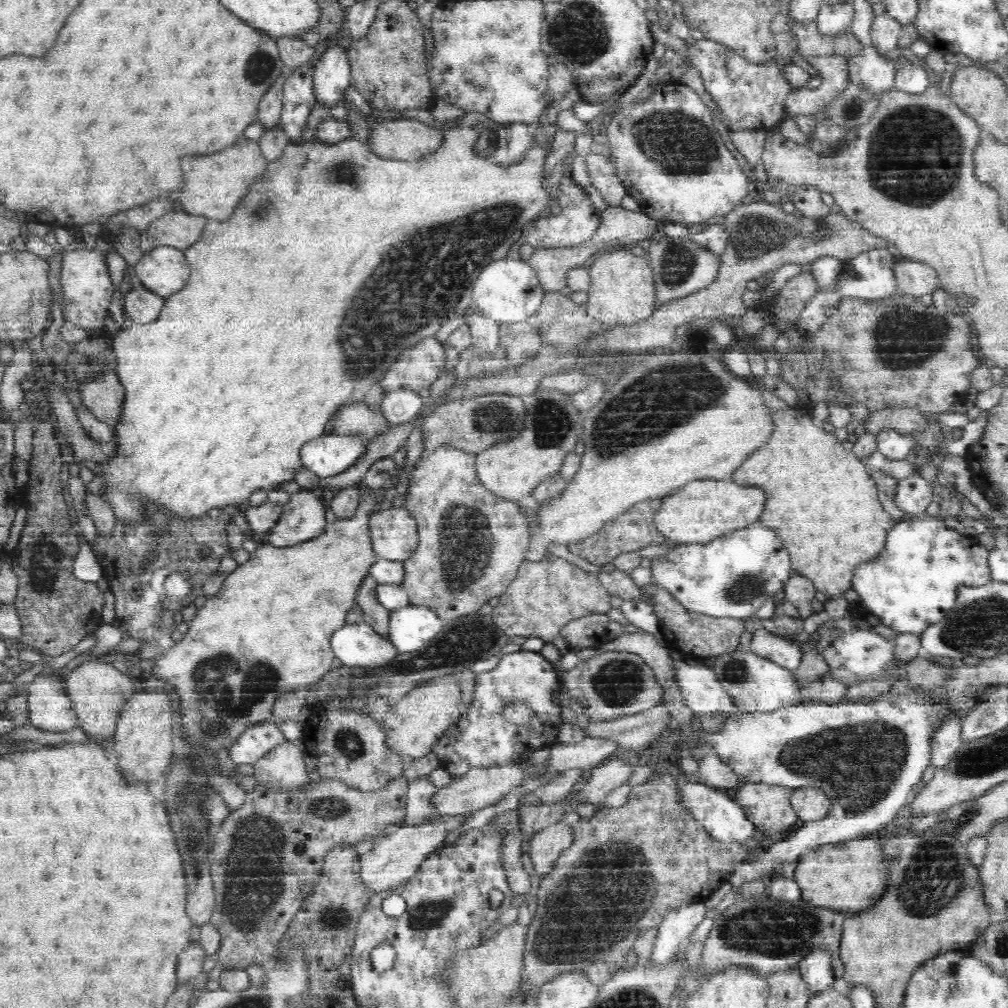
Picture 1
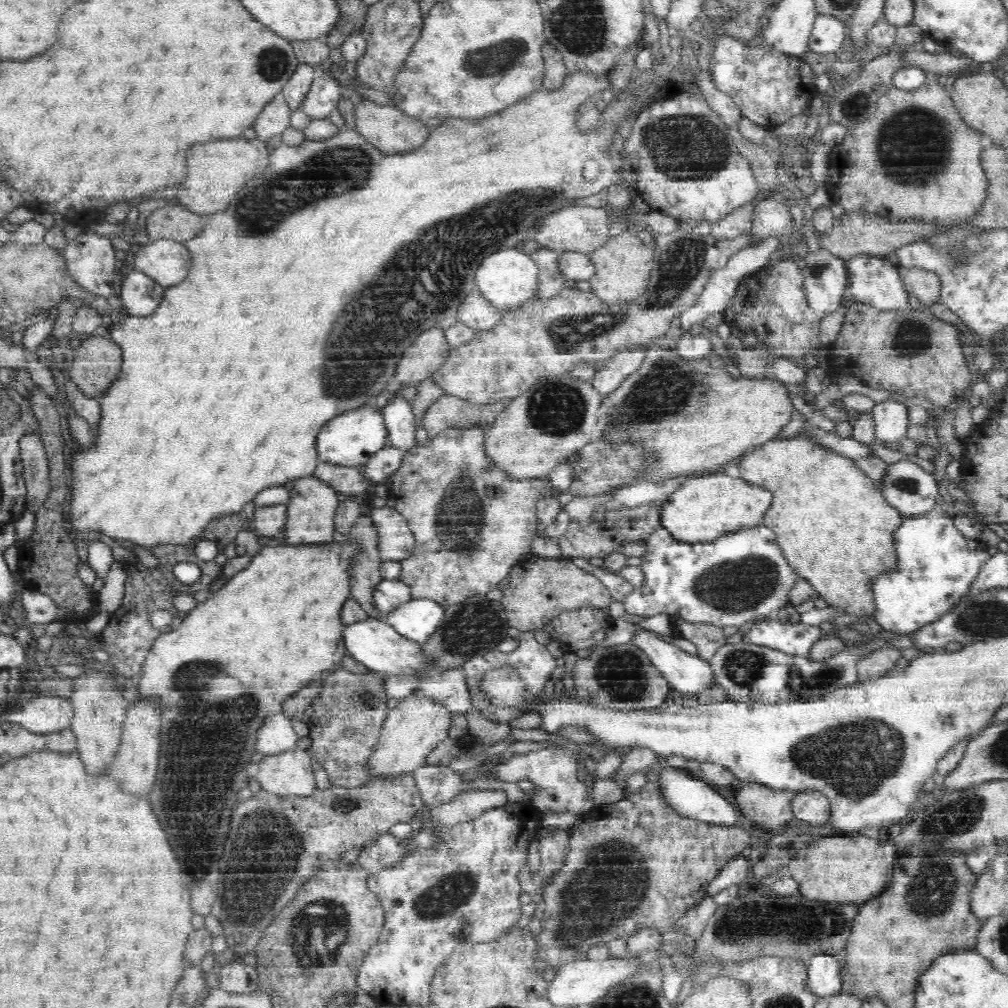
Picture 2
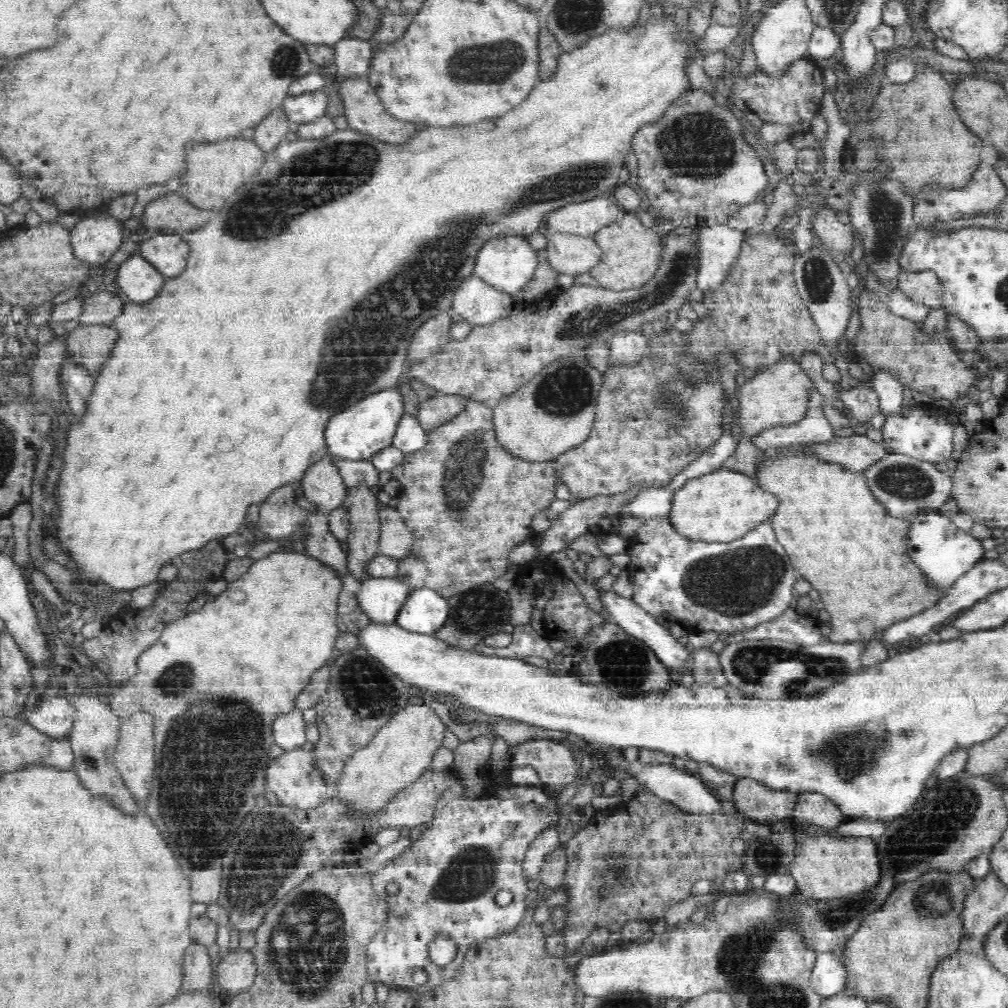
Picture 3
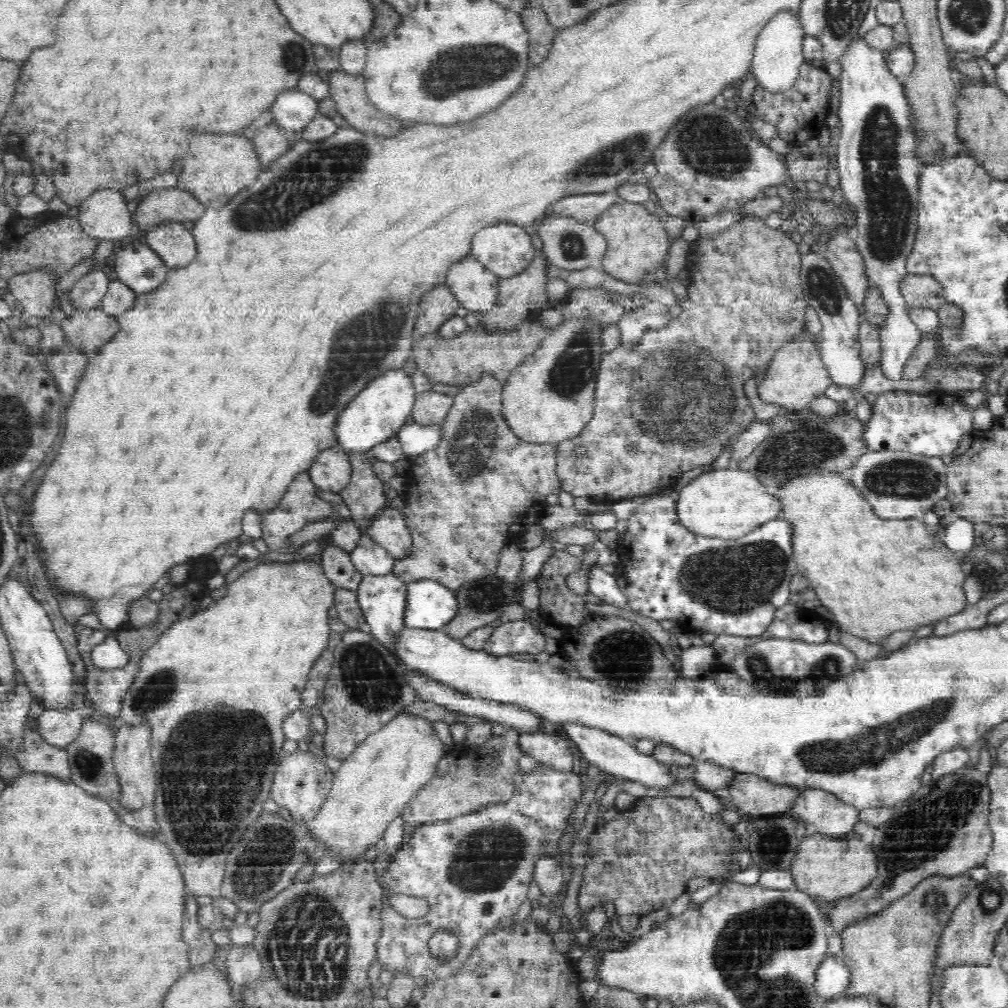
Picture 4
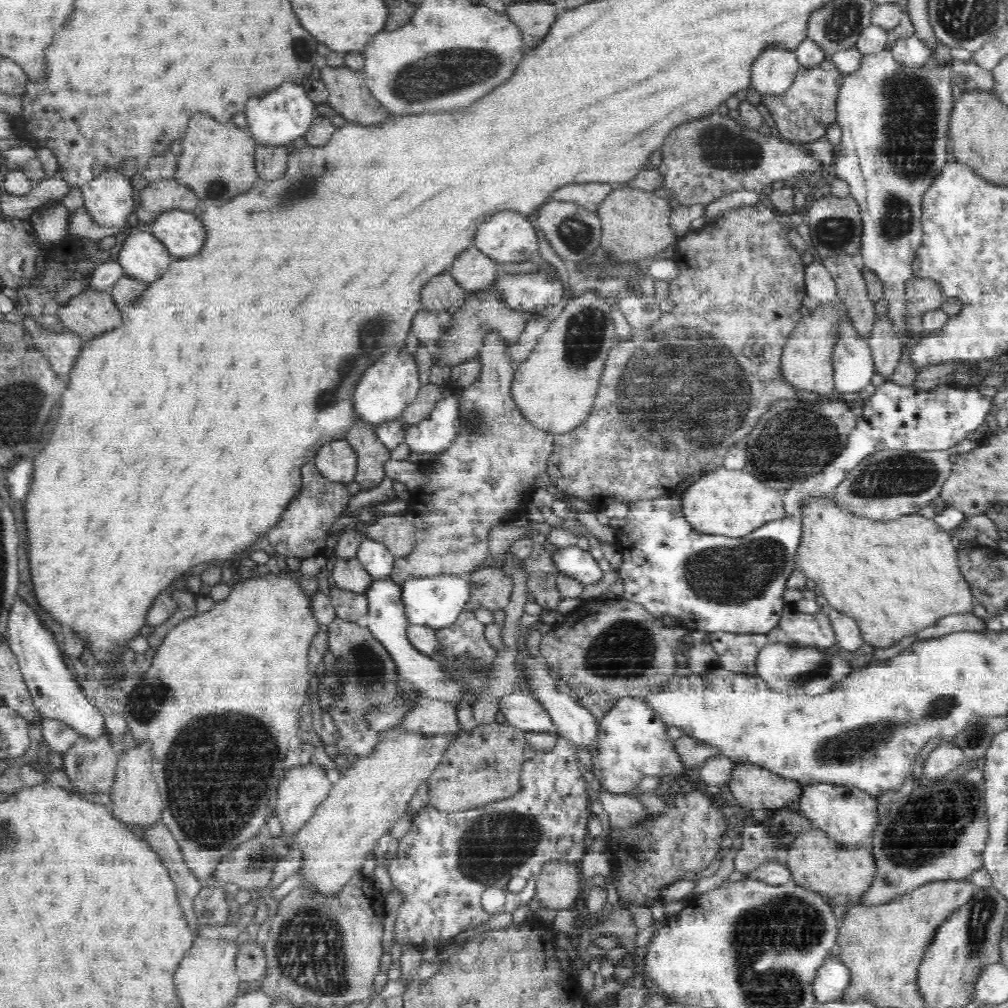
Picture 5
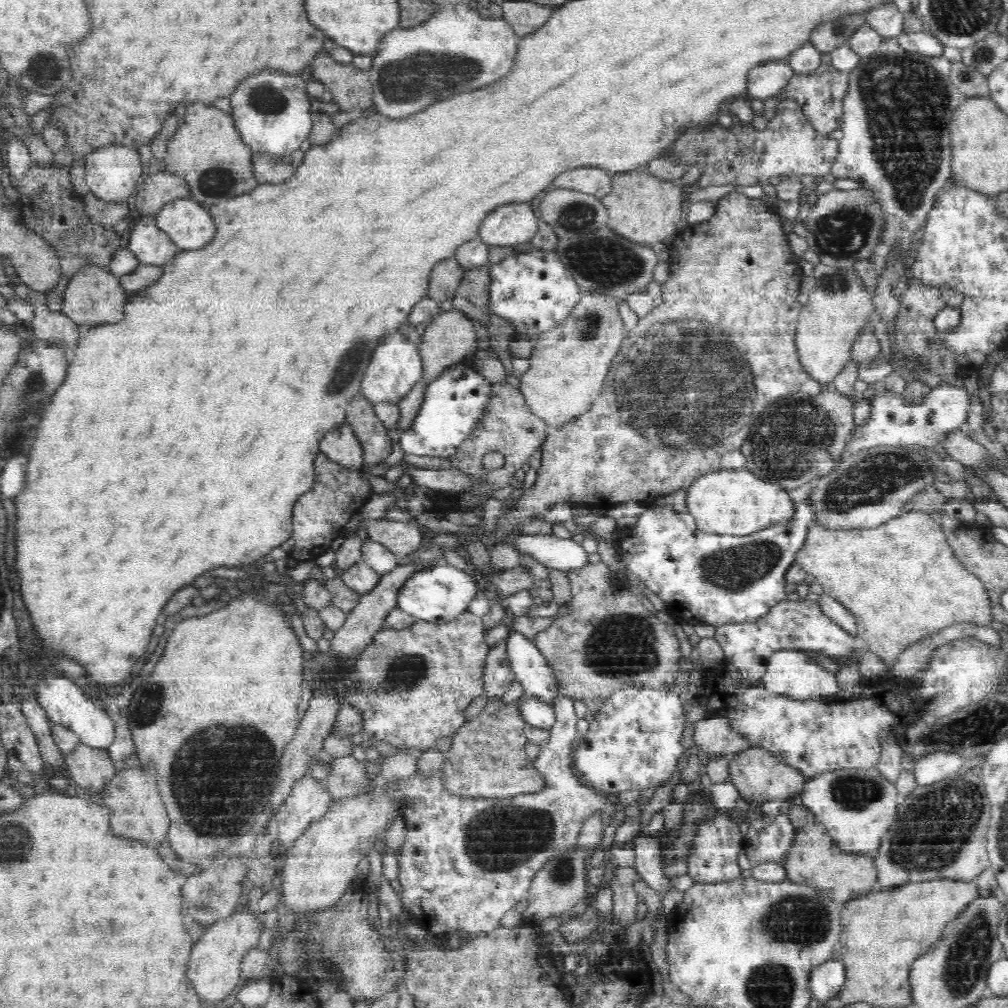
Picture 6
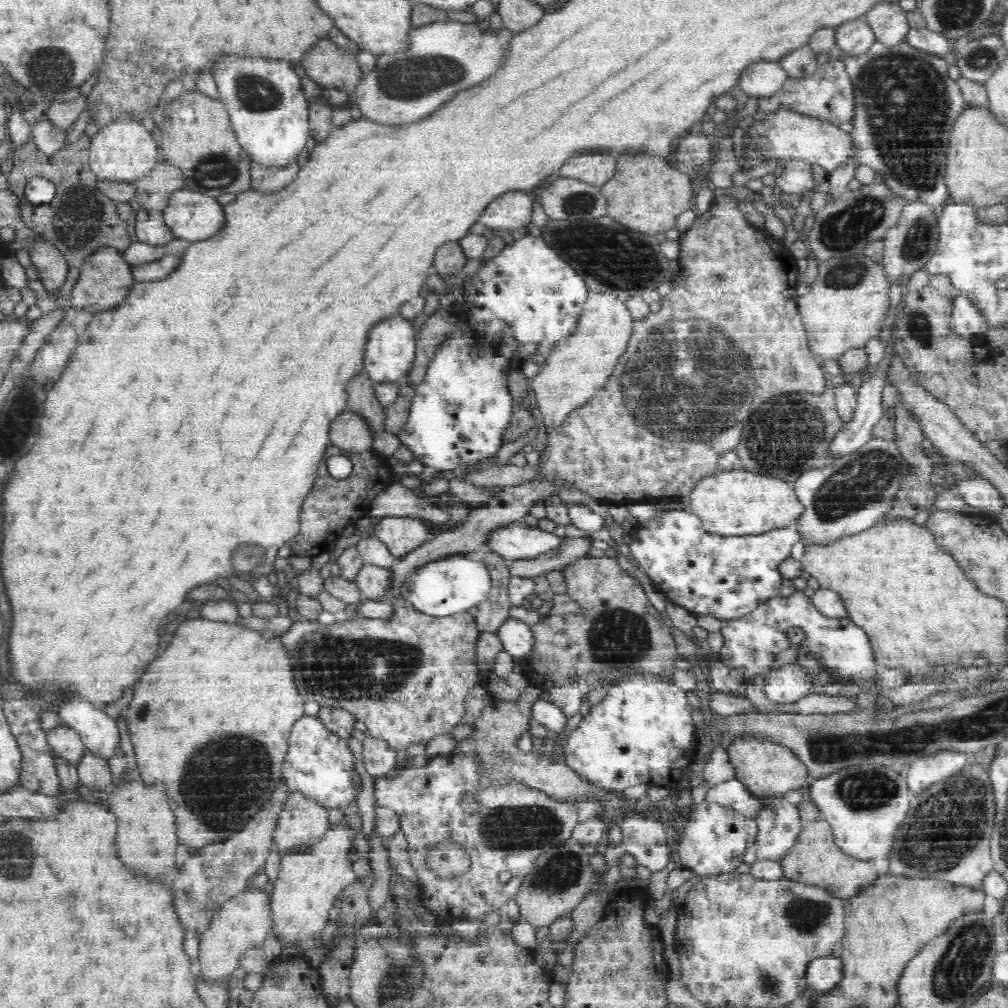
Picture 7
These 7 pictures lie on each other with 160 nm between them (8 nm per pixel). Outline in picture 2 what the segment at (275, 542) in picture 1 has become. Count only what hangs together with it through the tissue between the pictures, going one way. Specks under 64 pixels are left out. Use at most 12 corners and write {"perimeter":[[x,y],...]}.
{"perimeter":[[316,476],[294,480],[284,542],[334,543],[342,498]]}

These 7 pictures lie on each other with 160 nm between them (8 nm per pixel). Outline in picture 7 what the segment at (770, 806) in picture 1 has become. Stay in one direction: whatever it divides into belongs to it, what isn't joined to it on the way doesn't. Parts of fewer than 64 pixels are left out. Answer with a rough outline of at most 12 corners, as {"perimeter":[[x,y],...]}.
{"perimeter":[[738,733],[725,747],[734,778],[761,800],[812,780],[768,735]]}

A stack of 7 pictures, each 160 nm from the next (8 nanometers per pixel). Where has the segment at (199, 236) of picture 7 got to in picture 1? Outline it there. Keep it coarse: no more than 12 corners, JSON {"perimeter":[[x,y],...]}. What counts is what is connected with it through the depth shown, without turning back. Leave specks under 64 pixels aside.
{"perimeter":[[158,245],[132,268],[162,298],[188,282],[182,249]]}

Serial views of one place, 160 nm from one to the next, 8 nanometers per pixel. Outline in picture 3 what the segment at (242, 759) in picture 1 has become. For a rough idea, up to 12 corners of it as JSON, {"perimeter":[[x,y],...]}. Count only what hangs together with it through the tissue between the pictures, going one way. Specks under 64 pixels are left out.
{"perimeter":[[298,708],[271,726],[272,741],[284,751],[307,742]]}

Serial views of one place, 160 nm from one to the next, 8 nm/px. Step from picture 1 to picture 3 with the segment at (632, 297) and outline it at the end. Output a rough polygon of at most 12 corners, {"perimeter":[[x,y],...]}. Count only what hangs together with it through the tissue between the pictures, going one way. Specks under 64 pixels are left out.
{"perimeter":[[626,214],[597,230],[596,285],[640,288],[662,262],[662,240]]}

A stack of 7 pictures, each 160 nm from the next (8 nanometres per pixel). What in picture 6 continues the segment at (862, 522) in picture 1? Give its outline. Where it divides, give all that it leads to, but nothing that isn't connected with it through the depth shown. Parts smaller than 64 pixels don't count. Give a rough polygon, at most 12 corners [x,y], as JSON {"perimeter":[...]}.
{"perimeter":[[928,513],[810,524],[794,560],[892,666],[990,626],[986,587]]}

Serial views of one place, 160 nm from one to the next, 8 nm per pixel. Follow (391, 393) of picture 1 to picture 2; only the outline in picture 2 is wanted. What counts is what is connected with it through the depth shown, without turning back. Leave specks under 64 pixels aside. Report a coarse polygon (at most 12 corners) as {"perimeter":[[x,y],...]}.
{"perimeter":[[396,395],[384,409],[388,445],[416,446],[410,401]]}

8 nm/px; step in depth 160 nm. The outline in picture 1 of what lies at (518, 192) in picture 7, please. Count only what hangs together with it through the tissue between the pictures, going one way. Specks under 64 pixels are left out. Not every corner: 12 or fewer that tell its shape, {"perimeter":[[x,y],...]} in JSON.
{"perimeter":[[509,255],[482,268],[473,306],[524,322],[545,294],[532,265]]}

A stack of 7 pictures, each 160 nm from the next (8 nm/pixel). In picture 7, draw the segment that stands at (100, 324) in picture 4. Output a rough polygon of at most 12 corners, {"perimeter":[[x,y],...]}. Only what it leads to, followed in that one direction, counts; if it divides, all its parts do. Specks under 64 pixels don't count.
{"perimeter":[[114,246],[80,268],[68,306],[92,315],[125,300],[135,283]]}

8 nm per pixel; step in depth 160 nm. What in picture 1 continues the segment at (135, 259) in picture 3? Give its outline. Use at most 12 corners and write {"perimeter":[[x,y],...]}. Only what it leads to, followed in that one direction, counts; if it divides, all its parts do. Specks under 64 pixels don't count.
{"perimeter":[[142,284],[123,300],[125,318],[136,324],[156,320],[165,298]]}

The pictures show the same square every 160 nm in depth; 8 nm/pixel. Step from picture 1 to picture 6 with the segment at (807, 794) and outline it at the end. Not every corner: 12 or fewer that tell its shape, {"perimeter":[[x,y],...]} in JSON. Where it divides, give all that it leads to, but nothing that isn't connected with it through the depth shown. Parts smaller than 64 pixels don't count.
{"perimeter":[[877,768],[808,781],[801,799],[838,848],[876,850],[896,820]]}

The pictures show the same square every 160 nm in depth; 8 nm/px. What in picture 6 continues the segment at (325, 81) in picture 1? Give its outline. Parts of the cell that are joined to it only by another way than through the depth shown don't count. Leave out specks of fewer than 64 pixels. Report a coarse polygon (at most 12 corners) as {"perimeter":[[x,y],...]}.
{"perimeter":[[250,74],[229,96],[254,153],[288,160],[313,128],[308,77]]}

